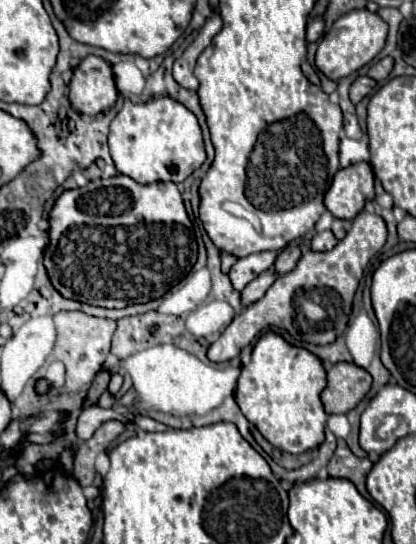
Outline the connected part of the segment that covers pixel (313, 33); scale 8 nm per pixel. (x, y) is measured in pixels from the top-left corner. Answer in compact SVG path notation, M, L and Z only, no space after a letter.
M322 17L310 21L310 23L308 23L308 29L306 29L306 39L308 39L308 41L316 41L316 39L320 39L322 29L324 29L324 21L322 21Z

